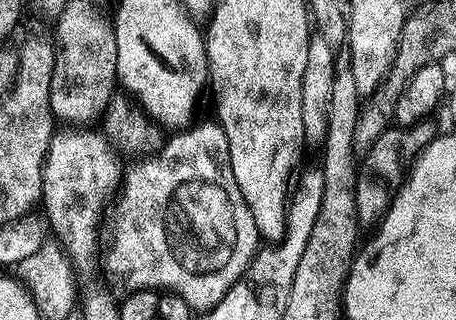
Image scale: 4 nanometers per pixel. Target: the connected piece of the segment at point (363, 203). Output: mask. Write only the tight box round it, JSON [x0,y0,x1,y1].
[354,118,438,225]

